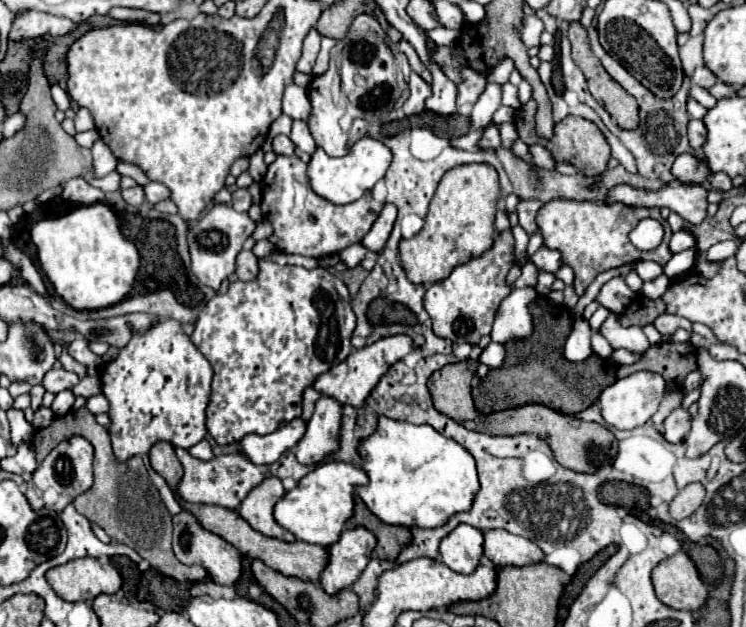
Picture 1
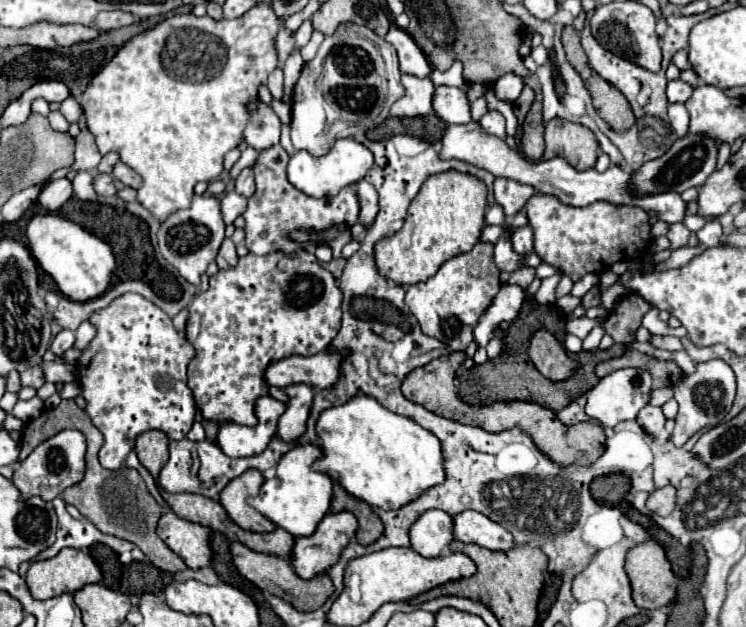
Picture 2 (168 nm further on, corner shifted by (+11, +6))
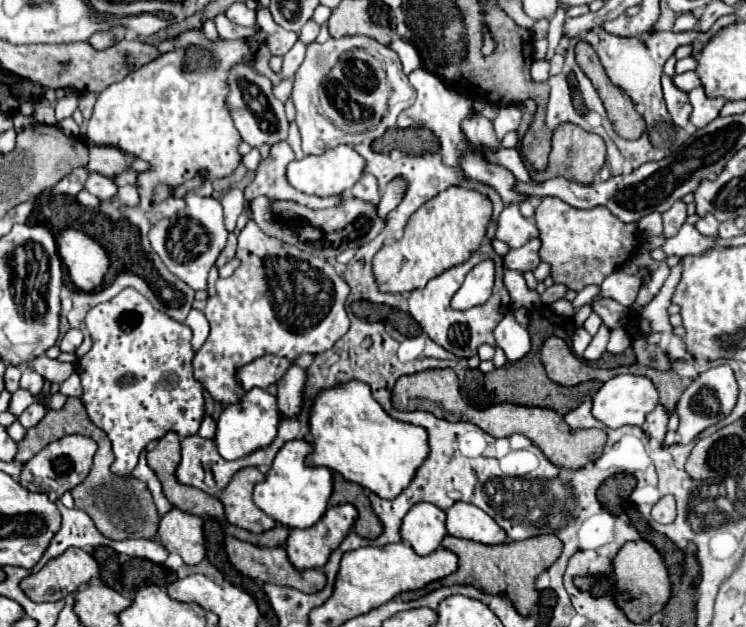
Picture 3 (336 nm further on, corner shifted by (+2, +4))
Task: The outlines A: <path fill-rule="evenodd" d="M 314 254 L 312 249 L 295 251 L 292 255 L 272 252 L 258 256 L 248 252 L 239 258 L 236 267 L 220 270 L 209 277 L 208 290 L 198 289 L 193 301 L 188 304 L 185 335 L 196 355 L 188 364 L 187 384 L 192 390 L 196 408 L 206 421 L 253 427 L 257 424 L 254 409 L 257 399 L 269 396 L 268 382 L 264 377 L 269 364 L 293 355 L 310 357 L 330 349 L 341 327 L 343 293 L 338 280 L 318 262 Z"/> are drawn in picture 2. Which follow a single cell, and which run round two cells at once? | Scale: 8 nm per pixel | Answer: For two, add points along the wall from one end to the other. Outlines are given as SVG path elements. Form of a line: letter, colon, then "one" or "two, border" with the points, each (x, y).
A: one

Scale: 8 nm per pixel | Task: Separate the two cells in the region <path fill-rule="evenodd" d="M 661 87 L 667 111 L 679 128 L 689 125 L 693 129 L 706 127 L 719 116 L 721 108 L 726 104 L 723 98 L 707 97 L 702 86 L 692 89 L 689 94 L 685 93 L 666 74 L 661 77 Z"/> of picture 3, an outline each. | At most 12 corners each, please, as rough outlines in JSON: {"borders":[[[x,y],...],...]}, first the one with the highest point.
{"borders":[[[661,77],[667,111],[675,126],[689,127],[692,105],[688,93]],[[702,86],[688,94],[693,129],[709,125],[726,104],[710,98]]]}

